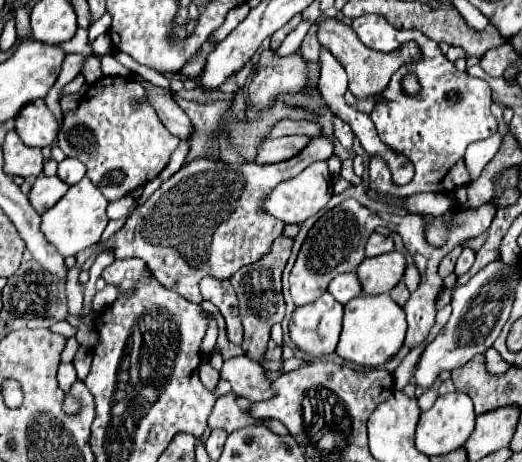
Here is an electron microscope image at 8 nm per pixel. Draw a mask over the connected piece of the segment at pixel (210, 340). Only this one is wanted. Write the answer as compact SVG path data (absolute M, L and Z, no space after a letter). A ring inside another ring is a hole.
M210 315L208 319L210 319L210 325L208 325L208 333L206 333L204 341L202 341L202 353L204 353L204 357L208 357L208 355L212 353L214 345L216 345L216 335L218 335L218 329L216 329L216 321L214 321L214 317Z

